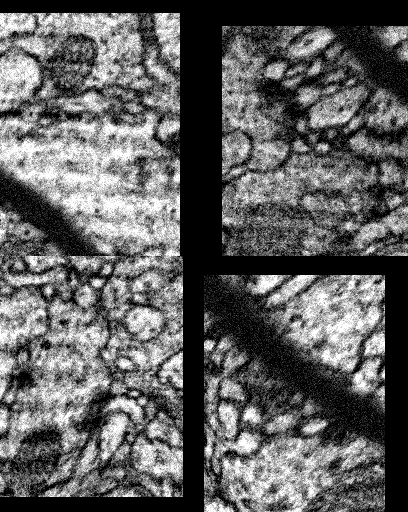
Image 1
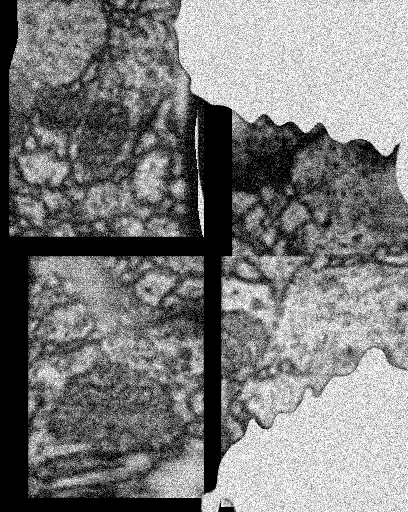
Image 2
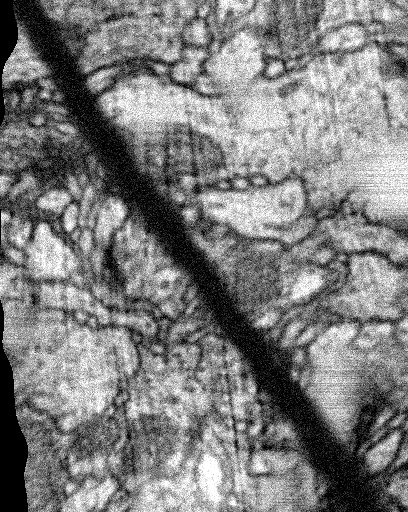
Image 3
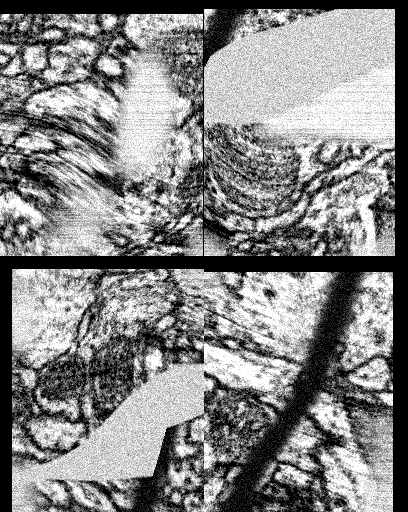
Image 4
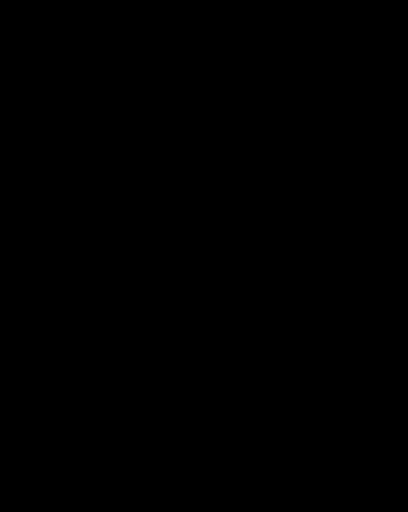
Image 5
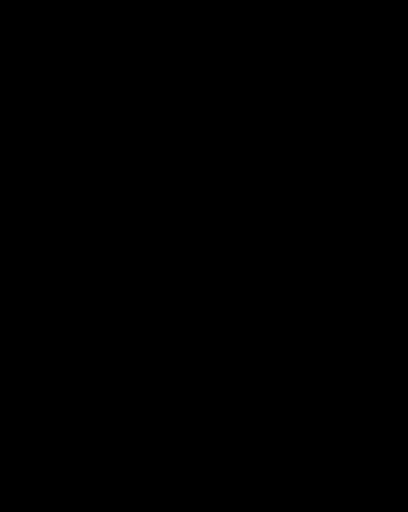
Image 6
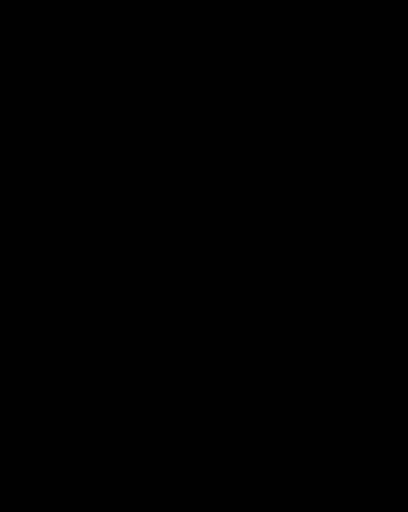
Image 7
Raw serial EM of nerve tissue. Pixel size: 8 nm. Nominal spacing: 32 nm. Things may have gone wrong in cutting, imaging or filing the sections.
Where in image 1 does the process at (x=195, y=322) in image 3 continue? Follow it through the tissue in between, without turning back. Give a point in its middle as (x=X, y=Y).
(x=86, y=296)

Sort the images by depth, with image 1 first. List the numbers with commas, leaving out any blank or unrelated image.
1, 3, 2, 4

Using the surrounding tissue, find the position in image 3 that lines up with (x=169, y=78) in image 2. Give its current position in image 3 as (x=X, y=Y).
(x=208, y=393)

